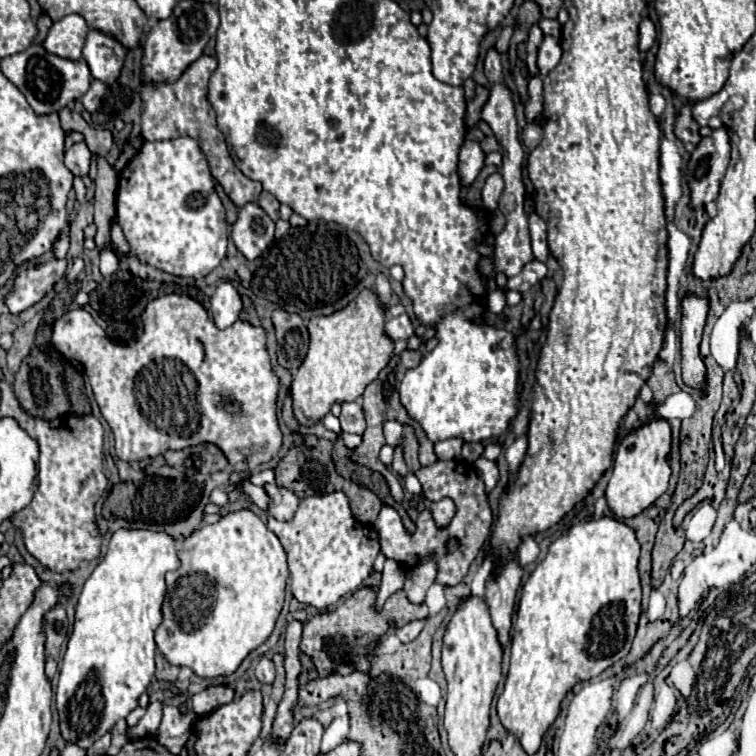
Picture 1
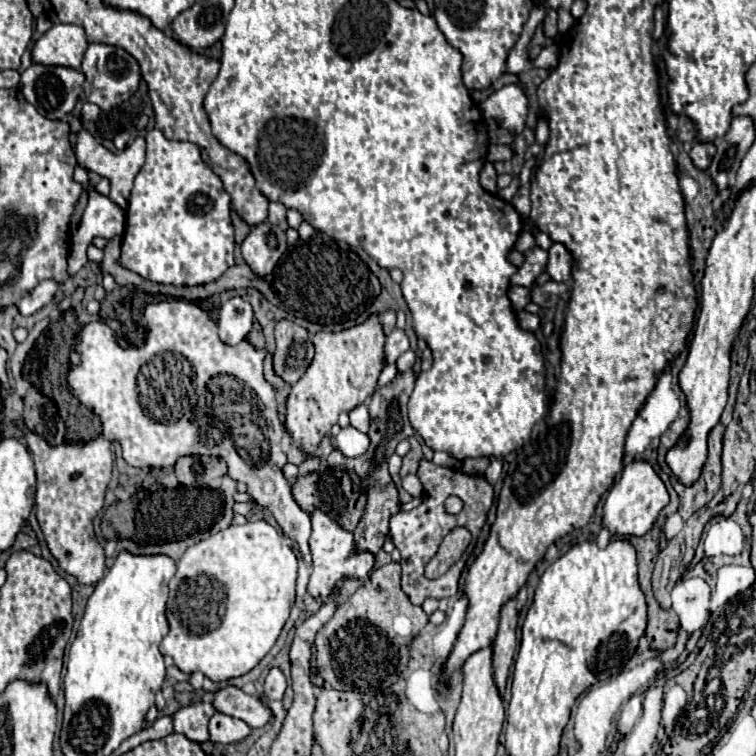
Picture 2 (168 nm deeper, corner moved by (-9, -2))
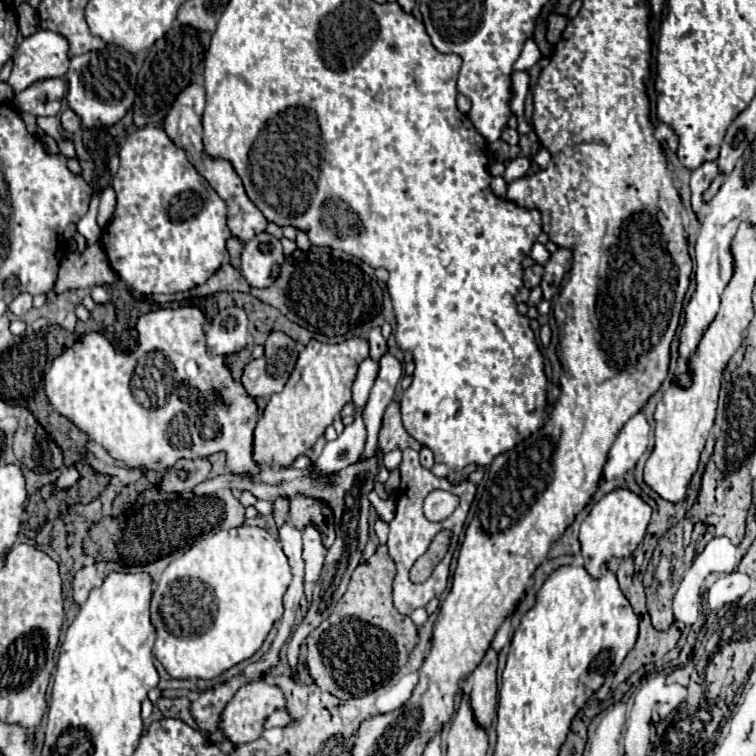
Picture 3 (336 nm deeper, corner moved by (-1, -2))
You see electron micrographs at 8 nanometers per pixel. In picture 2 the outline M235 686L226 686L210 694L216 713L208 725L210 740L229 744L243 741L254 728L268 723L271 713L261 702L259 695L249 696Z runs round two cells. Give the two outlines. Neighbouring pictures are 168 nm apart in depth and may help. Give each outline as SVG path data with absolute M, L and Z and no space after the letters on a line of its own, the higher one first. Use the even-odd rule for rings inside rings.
M226 686L210 694L216 713L238 718L252 729L268 723L271 713L261 702L259 695L249 696L249 691L243 691L235 686Z
M215 713L208 725L211 742L221 744L241 742L251 730L252 728L243 720L220 713Z

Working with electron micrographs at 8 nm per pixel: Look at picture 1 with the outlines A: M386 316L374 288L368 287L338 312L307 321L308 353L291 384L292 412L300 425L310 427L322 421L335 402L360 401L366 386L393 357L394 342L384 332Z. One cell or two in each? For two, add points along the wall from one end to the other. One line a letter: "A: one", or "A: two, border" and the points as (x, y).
A: one

